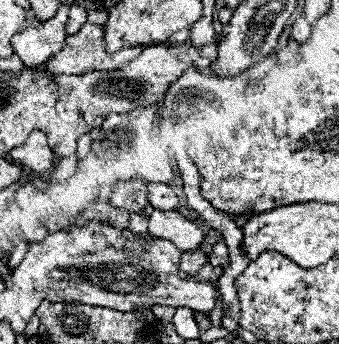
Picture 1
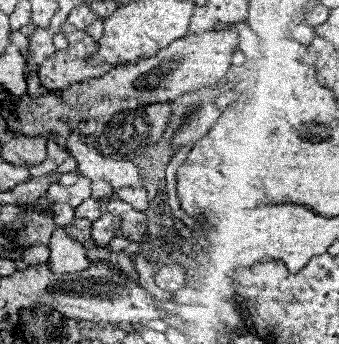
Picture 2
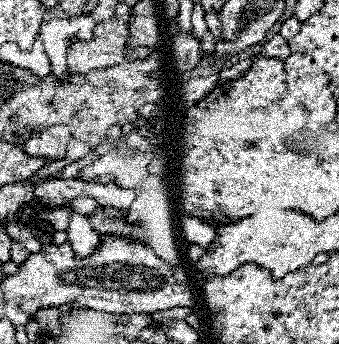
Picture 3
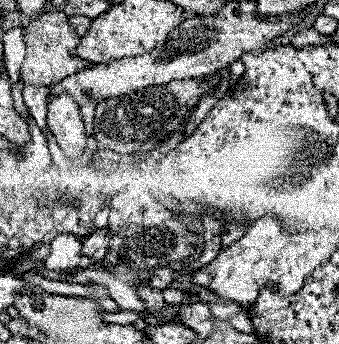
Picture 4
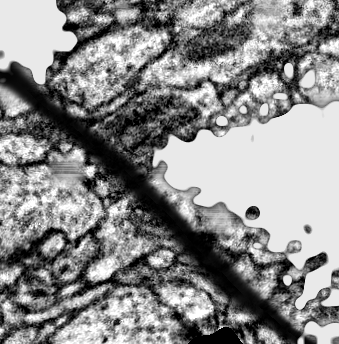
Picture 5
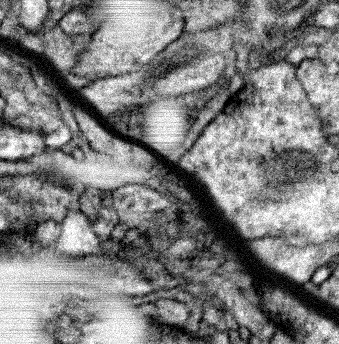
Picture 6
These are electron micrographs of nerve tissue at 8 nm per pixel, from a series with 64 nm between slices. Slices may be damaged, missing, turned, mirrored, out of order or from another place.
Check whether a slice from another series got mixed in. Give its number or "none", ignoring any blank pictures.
none

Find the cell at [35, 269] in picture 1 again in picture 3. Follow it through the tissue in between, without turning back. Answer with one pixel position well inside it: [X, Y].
[122, 277]

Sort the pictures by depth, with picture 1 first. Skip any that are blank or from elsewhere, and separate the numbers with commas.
1, 3, 2, 6, 4, 5

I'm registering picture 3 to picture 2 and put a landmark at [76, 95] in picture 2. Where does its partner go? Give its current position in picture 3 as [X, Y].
[100, 83]

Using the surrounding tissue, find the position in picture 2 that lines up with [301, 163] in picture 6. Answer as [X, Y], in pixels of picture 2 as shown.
[316, 135]

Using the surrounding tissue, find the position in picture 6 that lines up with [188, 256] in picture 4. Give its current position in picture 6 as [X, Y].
[199, 230]

